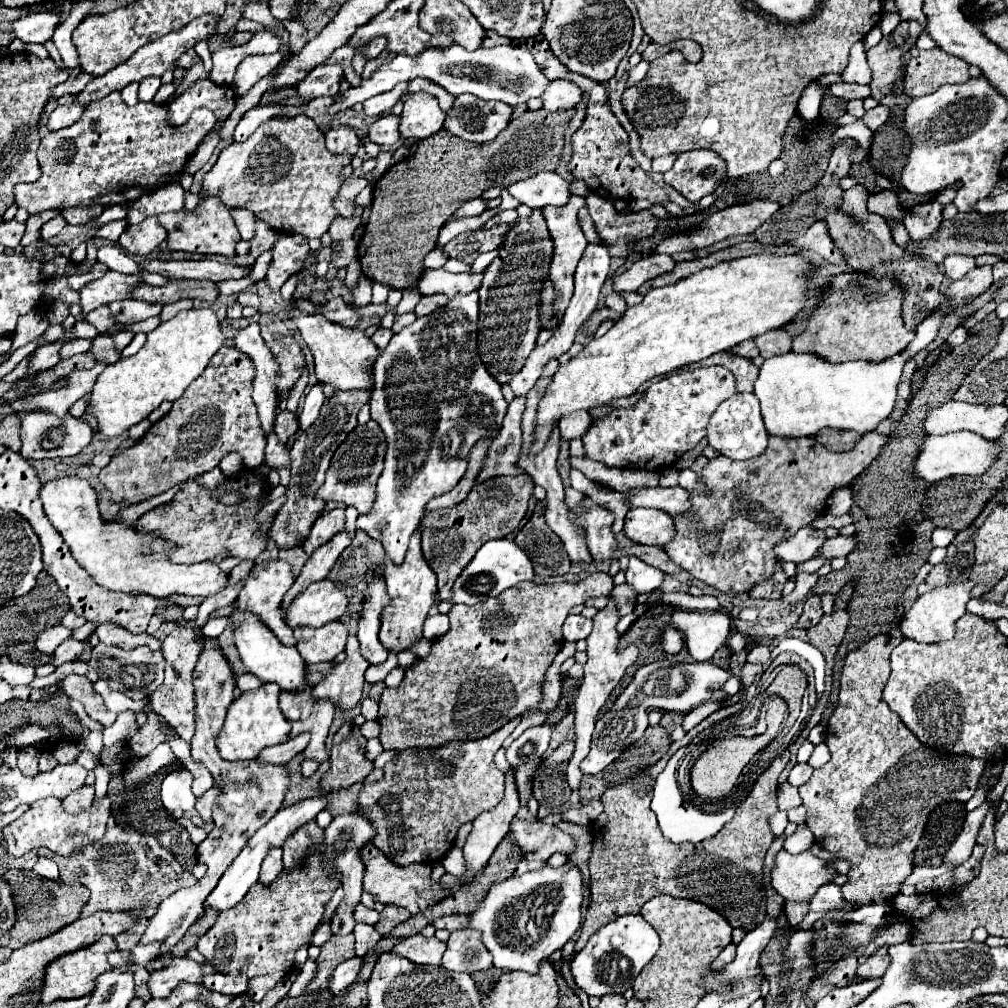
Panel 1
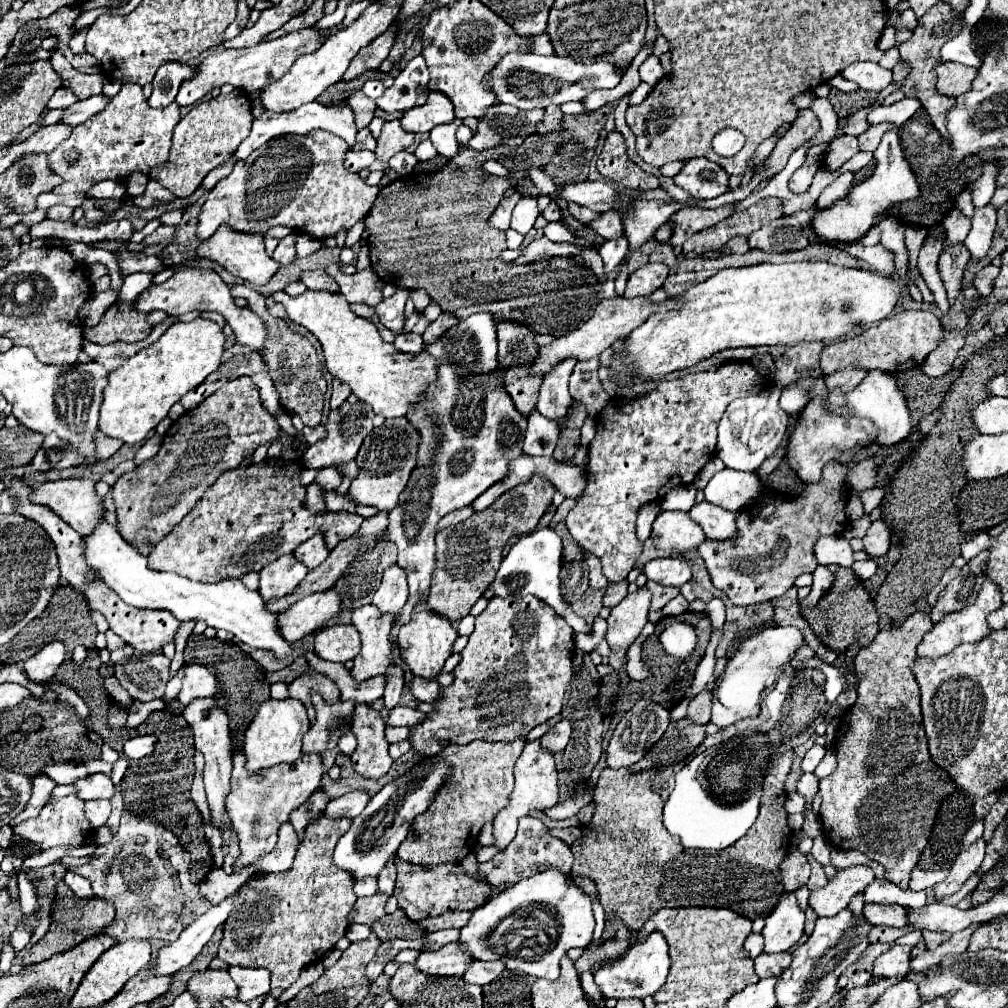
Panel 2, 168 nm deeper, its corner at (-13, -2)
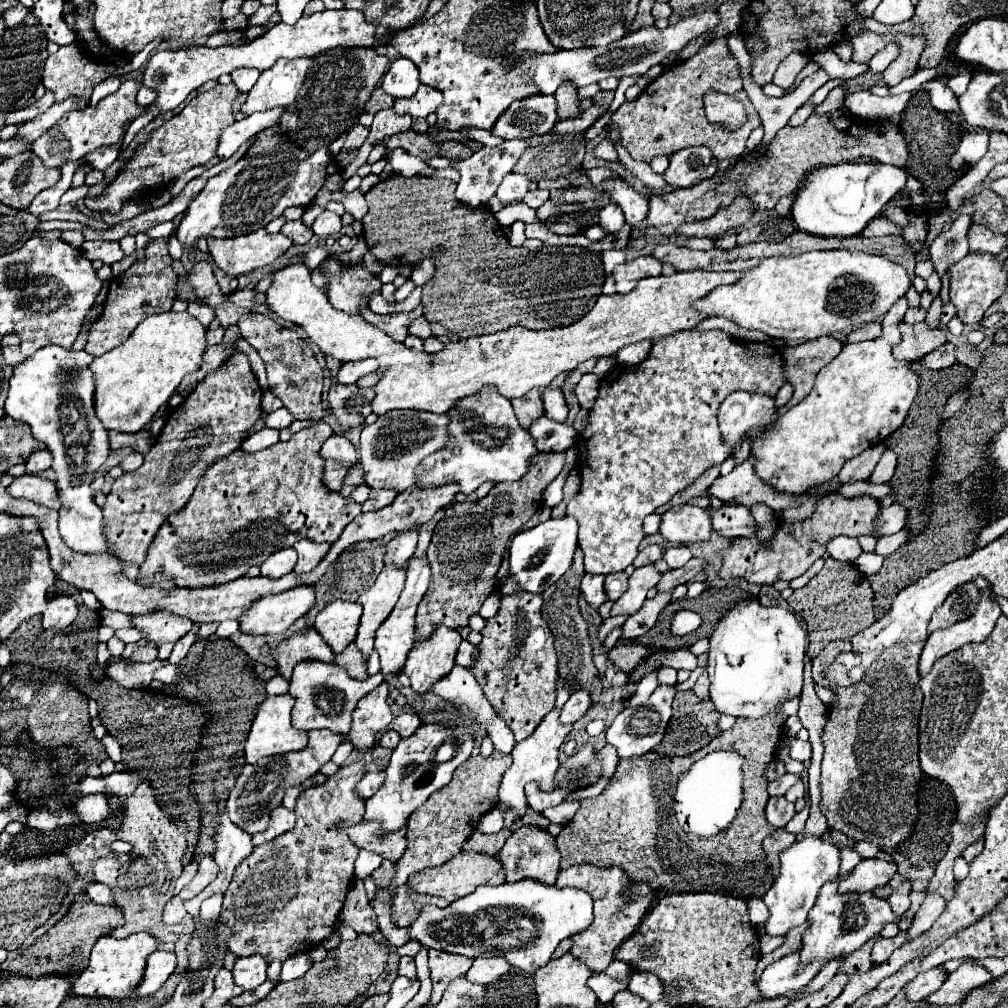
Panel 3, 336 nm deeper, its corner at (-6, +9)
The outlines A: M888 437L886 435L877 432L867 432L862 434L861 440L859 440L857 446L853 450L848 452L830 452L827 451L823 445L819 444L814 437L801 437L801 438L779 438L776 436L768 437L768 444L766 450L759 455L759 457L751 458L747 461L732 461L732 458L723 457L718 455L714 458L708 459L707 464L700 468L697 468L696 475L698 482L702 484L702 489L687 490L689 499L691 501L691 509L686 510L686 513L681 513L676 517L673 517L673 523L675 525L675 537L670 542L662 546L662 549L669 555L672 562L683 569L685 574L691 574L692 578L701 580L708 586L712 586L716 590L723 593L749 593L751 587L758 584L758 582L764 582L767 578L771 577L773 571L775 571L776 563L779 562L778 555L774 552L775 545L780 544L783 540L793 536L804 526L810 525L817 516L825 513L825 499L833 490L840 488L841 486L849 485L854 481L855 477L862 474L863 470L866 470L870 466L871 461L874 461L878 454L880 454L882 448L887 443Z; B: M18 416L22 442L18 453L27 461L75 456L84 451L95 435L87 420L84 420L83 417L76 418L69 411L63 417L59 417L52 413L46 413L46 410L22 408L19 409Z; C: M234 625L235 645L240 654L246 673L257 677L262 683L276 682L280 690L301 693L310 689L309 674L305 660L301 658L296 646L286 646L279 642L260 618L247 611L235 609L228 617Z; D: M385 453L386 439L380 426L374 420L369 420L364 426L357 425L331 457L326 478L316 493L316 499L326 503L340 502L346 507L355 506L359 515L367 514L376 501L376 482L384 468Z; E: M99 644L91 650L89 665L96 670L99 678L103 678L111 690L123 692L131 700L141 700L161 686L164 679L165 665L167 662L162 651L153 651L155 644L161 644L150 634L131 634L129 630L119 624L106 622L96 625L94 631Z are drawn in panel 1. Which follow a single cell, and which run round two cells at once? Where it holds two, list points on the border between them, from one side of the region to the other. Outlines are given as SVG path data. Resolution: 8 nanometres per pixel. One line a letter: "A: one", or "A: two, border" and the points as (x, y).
A: one
B: one
C: one
D: one
E: two, border (101, 642), (116, 644), (126, 648), (142, 644), (151, 647)

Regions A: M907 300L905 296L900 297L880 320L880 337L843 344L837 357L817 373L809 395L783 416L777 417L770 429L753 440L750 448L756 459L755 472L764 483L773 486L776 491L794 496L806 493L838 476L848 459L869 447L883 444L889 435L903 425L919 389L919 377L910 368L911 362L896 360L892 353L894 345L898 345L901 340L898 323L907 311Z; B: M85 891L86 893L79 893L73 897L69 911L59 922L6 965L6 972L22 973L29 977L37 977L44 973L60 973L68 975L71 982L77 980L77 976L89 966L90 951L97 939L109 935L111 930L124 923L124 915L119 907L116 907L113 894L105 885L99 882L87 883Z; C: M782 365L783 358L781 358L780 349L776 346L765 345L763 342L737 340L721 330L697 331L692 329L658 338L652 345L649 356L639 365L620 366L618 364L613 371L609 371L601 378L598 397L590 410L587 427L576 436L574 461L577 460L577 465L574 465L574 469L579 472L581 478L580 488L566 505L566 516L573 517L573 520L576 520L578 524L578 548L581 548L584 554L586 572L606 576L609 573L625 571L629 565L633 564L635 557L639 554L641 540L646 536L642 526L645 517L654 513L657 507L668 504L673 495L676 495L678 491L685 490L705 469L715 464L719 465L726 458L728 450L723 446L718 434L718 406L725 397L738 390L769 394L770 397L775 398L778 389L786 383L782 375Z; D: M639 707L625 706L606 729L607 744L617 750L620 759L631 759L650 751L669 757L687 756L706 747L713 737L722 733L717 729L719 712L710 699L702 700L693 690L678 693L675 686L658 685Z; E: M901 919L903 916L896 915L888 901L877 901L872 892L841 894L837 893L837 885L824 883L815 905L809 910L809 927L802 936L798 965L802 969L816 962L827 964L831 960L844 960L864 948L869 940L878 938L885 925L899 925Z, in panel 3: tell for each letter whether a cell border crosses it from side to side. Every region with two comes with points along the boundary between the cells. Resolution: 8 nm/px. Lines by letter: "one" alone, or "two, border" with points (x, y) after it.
A: one
B: two, border (86, 893), (94, 902), (115, 905)
C: one
D: two, border (677, 693), (671, 701), (671, 715), (662, 738), (652, 750)
E: one

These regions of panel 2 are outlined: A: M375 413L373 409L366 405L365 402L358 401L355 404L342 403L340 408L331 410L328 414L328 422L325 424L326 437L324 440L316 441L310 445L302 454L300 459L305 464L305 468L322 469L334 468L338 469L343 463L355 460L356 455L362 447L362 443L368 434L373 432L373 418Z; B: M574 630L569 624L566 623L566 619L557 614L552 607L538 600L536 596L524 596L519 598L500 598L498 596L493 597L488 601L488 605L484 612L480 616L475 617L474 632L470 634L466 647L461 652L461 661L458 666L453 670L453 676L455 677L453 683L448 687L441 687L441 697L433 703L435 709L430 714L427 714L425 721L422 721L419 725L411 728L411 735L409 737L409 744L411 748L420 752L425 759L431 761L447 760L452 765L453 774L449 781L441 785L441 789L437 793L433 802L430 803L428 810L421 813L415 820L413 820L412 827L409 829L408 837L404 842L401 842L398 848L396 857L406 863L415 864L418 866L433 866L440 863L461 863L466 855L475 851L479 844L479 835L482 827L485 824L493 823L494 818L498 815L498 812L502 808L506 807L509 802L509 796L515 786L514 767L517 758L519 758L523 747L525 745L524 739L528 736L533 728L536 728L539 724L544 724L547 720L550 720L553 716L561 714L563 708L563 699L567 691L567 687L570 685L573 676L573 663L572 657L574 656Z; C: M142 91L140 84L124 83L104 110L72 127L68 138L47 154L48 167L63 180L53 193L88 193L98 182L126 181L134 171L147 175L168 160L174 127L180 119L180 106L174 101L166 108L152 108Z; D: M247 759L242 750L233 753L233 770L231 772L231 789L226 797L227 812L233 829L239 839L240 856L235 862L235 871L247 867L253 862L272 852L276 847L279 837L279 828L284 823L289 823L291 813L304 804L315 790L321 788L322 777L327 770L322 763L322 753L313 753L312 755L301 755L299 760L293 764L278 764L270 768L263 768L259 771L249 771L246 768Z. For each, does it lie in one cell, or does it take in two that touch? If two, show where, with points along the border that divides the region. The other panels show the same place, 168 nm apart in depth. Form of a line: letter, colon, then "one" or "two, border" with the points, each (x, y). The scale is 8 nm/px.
A: one
B: two, border (523, 740), (519, 737), (511, 741), (473, 739), (464, 744), (449, 744), (429, 759)
C: one
D: one

